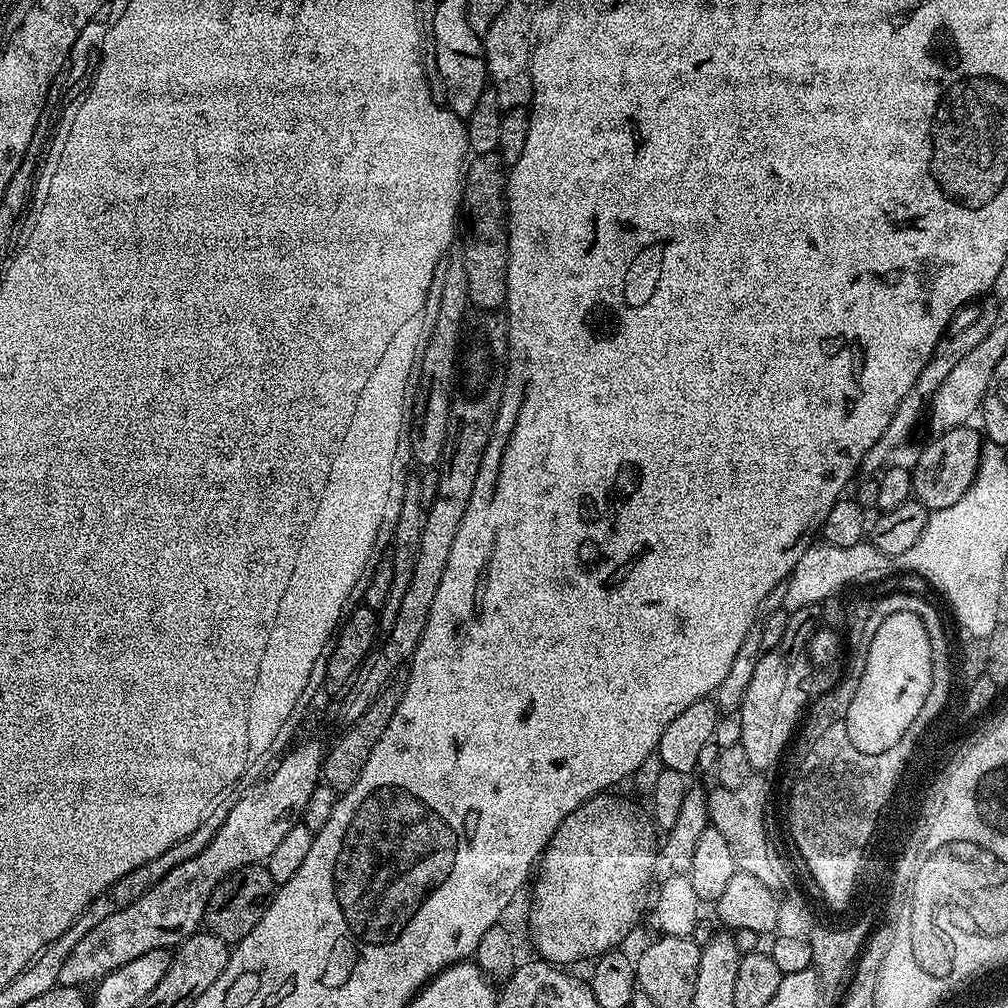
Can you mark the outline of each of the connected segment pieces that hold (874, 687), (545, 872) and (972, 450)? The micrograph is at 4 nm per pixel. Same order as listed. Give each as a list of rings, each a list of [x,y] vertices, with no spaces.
[[[904,615],[894,616],[884,624],[882,634],[877,634],[876,641],[870,645],[870,655],[864,663],[864,677],[862,684],[854,690],[854,698],[846,717],[848,734],[852,738],[868,738],[879,740],[881,743],[896,740],[904,728],[908,728],[908,720],[916,716],[916,708],[920,708],[920,700],[924,700],[924,693],[928,690],[928,634],[924,619]]]
[[[601,794],[592,796],[585,800],[582,806],[578,806],[578,810],[571,812],[565,820],[560,823],[560,828],[552,835],[550,842],[544,847],[544,854],[538,861],[538,871],[534,876],[532,888],[532,904],[530,903],[530,930],[532,931],[532,946],[535,955],[539,959],[557,966],[572,966],[568,964],[576,964],[579,960],[595,961],[596,957],[601,956],[603,952],[610,952],[619,949],[620,943],[627,938],[632,931],[641,923],[640,915],[645,915],[646,901],[650,896],[650,889],[653,887],[654,881],[654,844],[648,841],[649,837],[640,831],[640,823],[636,820],[635,803],[628,800],[619,800],[618,797],[612,796],[616,794]]]
[[[972,426],[946,430],[933,435],[932,441],[920,452],[916,465],[911,465],[912,494],[925,508],[932,512],[946,510],[946,506],[954,506],[966,490],[974,482],[980,465],[980,450],[982,447],[982,436],[972,429]]]

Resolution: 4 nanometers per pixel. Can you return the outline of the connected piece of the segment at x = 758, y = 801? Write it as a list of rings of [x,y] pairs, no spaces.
[[[755,782],[743,784],[738,790],[730,790],[719,786],[707,793],[708,819],[711,827],[716,828],[730,842],[730,851],[734,854],[734,862],[739,871],[758,878],[762,886],[780,894],[788,884],[788,868],[782,857],[776,853],[772,840],[768,837],[768,820],[764,817],[764,803],[768,796]]]

